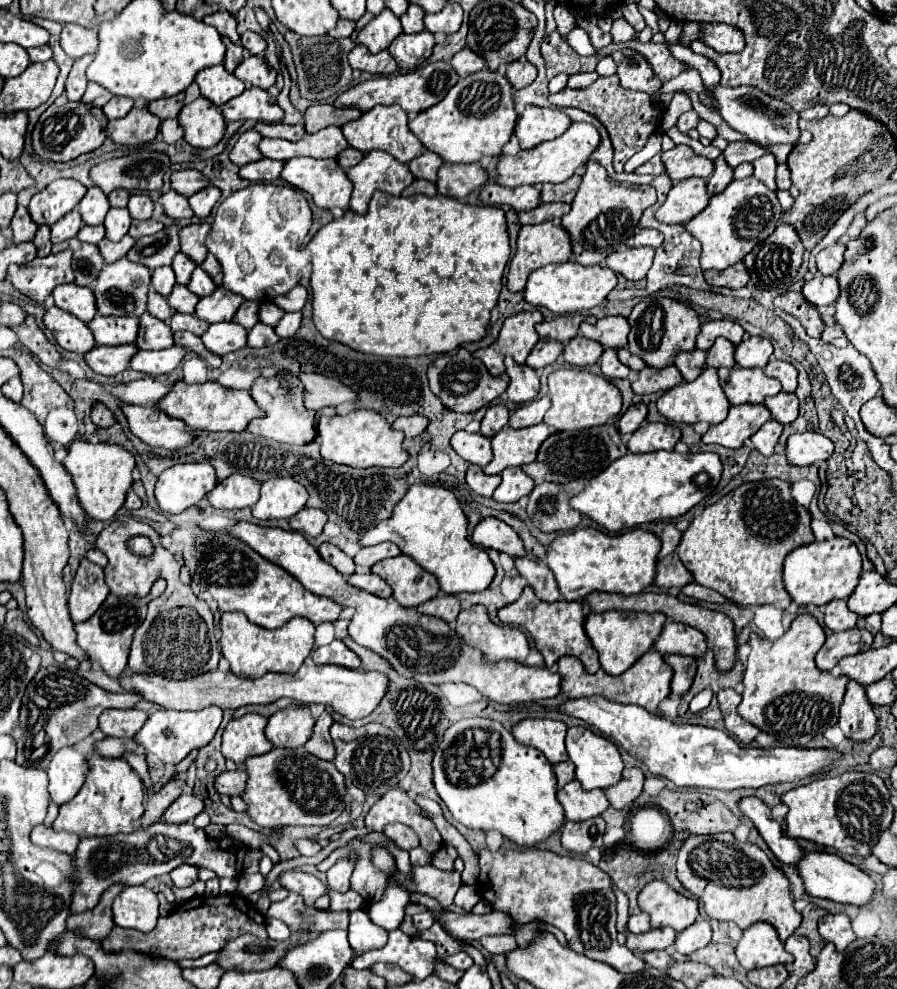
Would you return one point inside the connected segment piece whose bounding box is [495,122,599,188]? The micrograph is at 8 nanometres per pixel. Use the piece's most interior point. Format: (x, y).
(554, 161)

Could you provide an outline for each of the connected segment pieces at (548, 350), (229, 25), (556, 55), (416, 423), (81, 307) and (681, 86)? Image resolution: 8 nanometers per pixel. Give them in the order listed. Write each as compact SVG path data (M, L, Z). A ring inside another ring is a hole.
M541 338L541 340L535 344L535 348L531 350L531 354L529 354L529 358L527 358L527 366L535 368L535 370L545 368L545 366L553 364L561 352L563 352L563 344L561 344L561 342Z
M225 10L215 12L215 14L211 14L211 16L205 16L203 22L209 24L209 26L213 26L213 28L217 28L217 32L219 32L221 36L227 36L231 42L239 42L237 20L235 20L235 16L231 16L229 12L225 12Z
M551 32L543 38L541 54L547 64L547 78L557 76L559 72L577 74L577 72L593 72L599 56L611 56L613 52L623 49L623 45L612 42L605 50L599 50L595 56L579 56L563 36Z
M409 416L409 418L397 418L393 422L393 428L395 430L401 430L407 438L413 438L413 436L419 436L421 432L425 432L429 420L425 416Z
M63 284L53 290L53 298L57 308L77 316L83 322L89 322L97 314L95 296L89 288L83 288L77 284Z
M689 68L689 70L681 72L679 78L673 78L673 80L669 80L669 82L665 82L663 88L661 88L657 94L651 96L651 100L658 101L662 94L675 92L675 90L695 90L695 92L701 96L703 104L707 104L709 108L713 106L713 104L711 104L711 98L703 94L703 80L701 80L701 76L699 76L699 72L697 72L695 68Z

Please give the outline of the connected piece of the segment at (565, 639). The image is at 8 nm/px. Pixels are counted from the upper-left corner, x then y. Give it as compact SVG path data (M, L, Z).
M525 586L521 598L515 600L513 604L507 604L505 608L501 608L497 616L499 616L499 620L503 624L521 626L521 628L529 630L529 634L533 638L533 644L543 654L543 662L545 662L547 668L551 668L561 656L575 656L575 658L579 658L589 674L595 674L601 668L599 660L597 660L597 652L589 644L589 638L587 638L587 634L583 630L585 616L583 616L581 602L559 600L559 602L553 602L553 604L547 604L547 602L541 602L533 594L533 590L529 586Z

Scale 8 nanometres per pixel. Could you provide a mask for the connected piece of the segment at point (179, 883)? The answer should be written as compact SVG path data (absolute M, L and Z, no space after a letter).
M181 866L181 868L175 868L169 876L177 888L185 888L185 886L191 886L193 882L197 882L197 868L195 866Z

